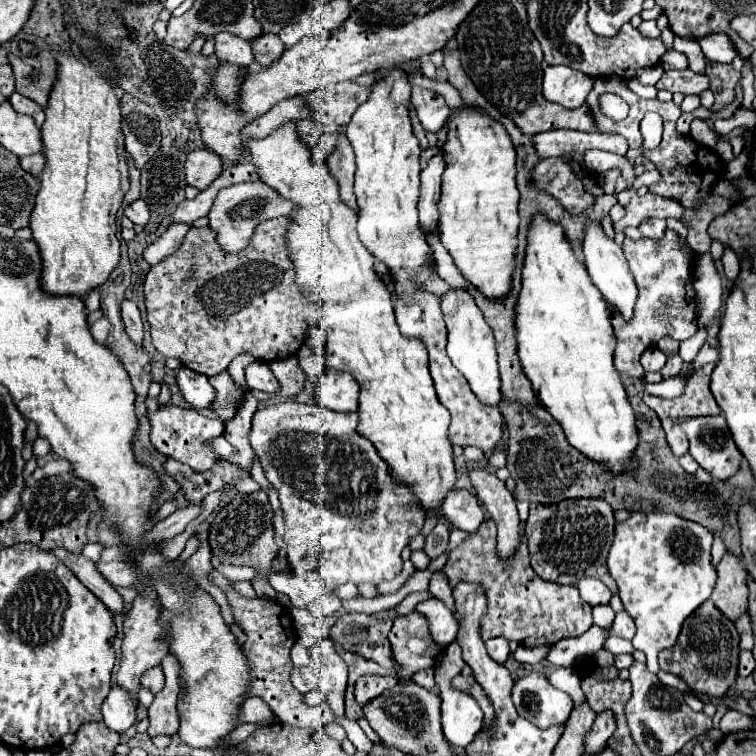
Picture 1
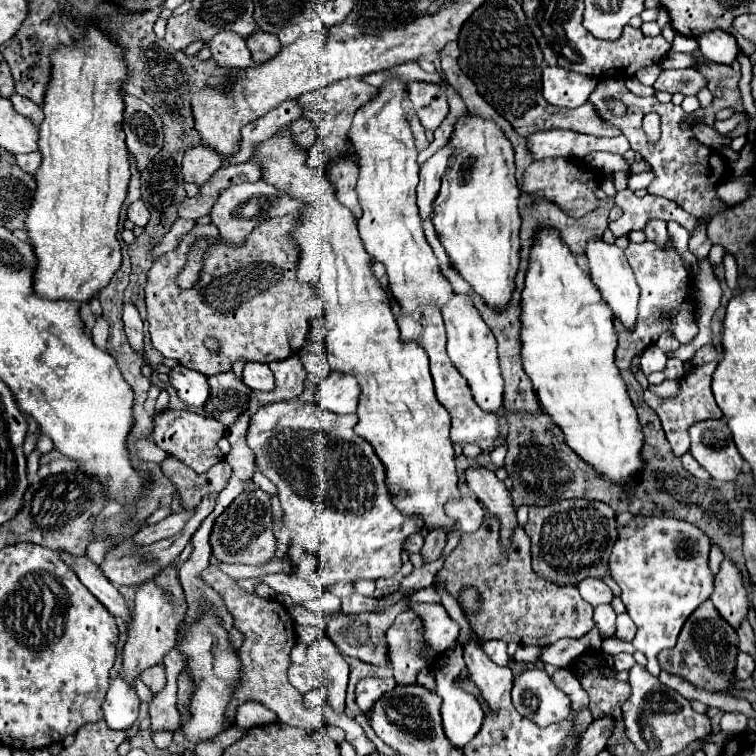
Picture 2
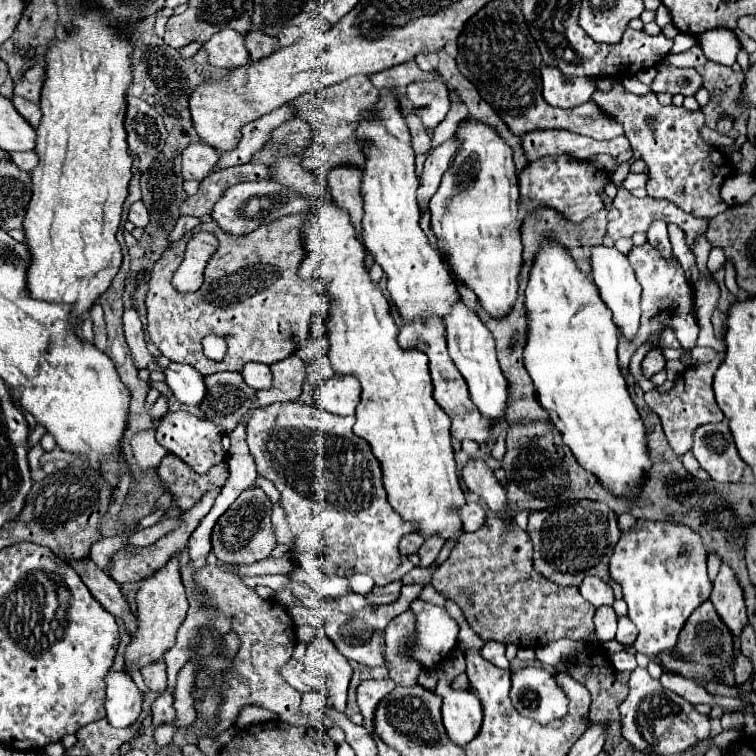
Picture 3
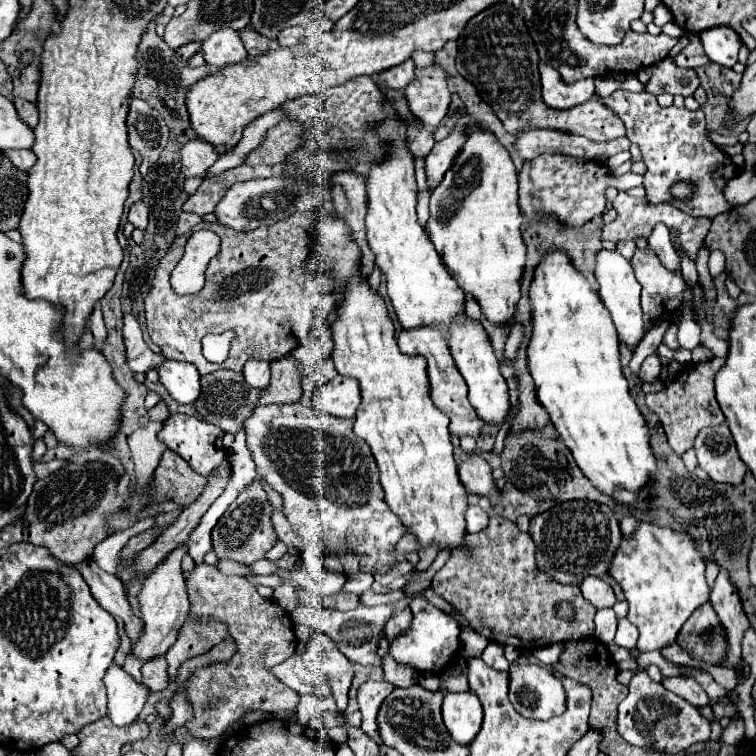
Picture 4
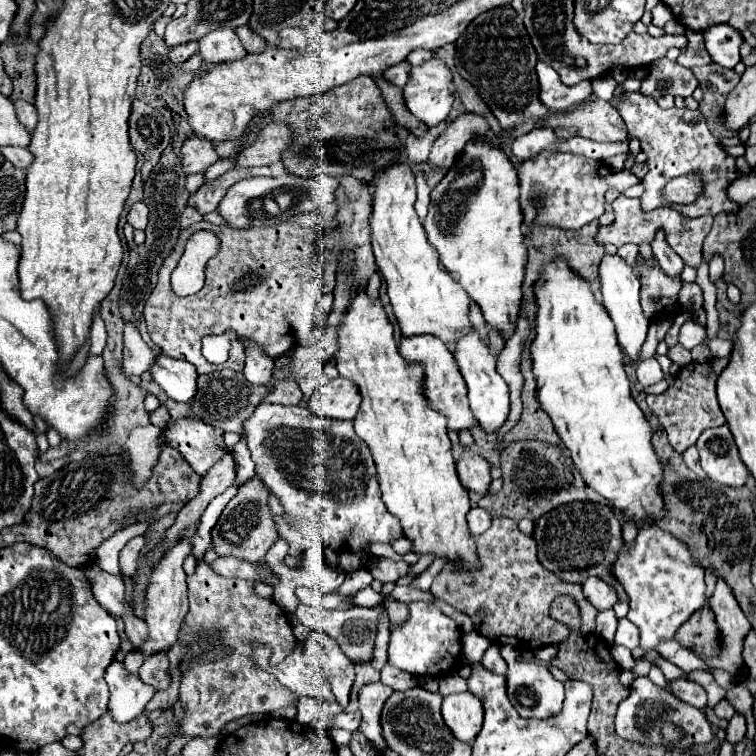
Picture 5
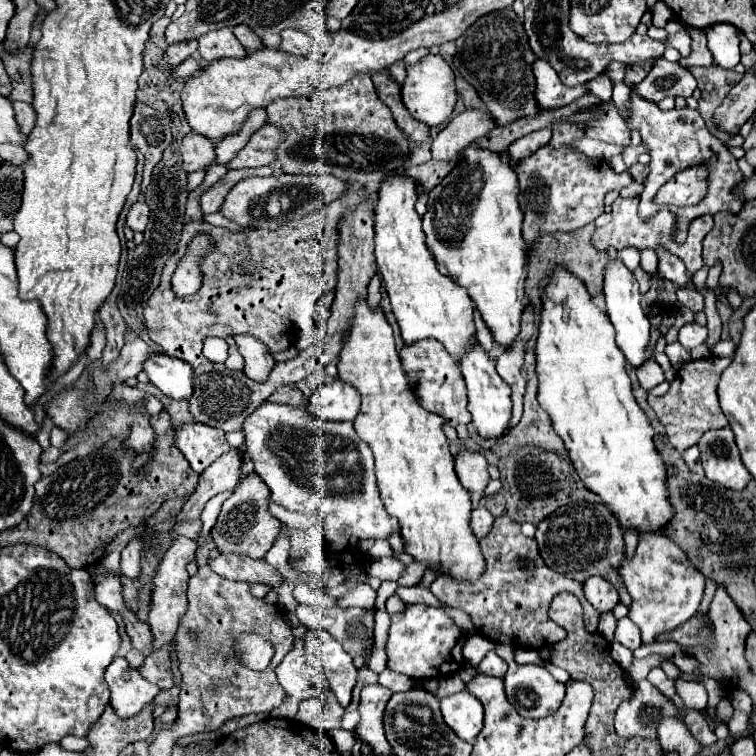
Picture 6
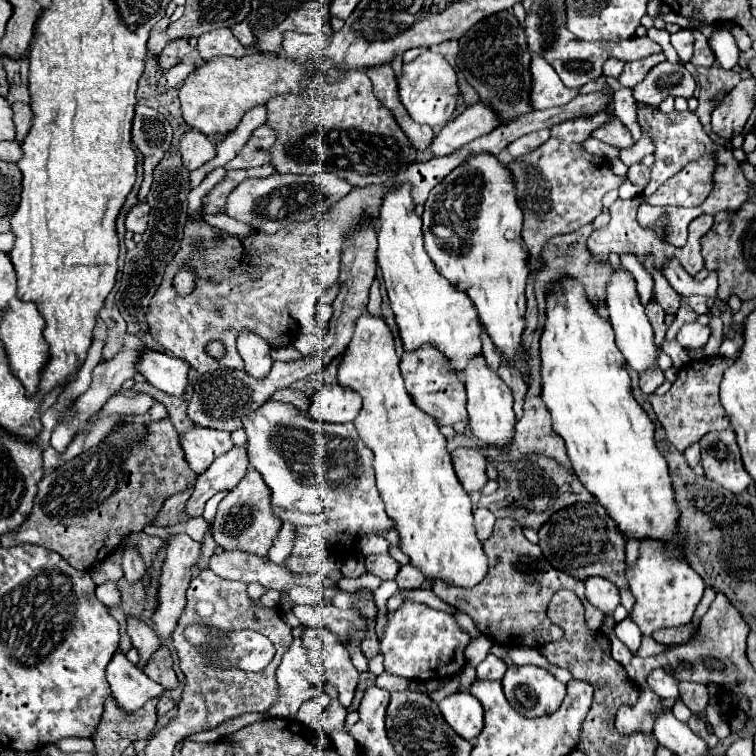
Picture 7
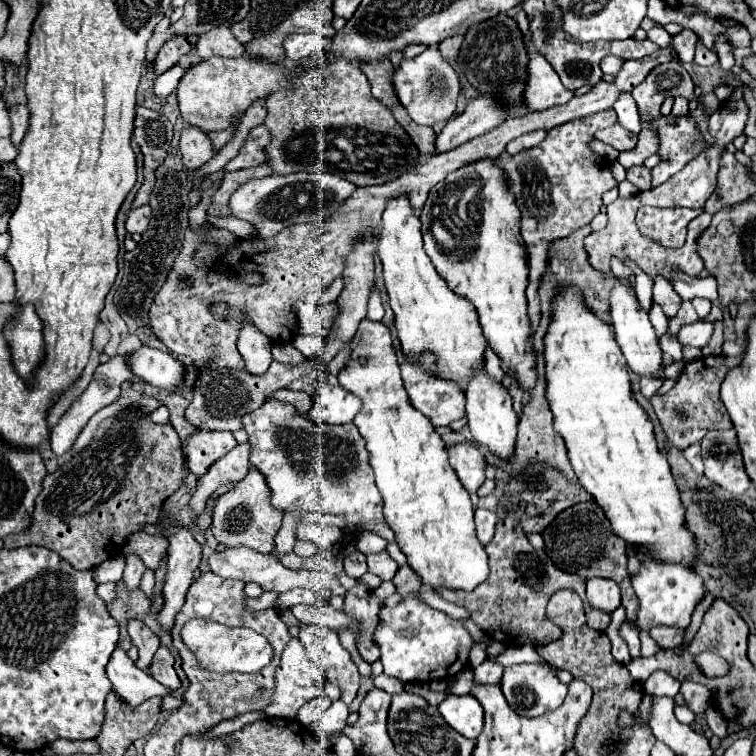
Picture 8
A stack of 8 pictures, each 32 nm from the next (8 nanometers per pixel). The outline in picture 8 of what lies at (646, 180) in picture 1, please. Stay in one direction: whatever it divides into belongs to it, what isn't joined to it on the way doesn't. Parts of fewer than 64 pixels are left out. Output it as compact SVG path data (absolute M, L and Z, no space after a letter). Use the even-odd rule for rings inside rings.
M604 110L604 112L590 114L586 118L564 122L548 130L546 140L540 142L536 148L520 152L504 164L508 184L512 184L510 188L522 212L520 230L528 250L528 266L530 266L530 282L526 288L526 296L528 296L528 310L530 310L528 314L530 314L532 328L536 328L536 324L540 322L540 302L538 302L536 288L548 264L548 258L546 258L548 242L552 242L554 238L568 236L578 228L590 224L592 216L596 216L602 208L604 192L618 186L616 178L610 174L608 161L600 160L600 156L592 154L592 150L588 148L588 142L594 140L594 132L614 122L616 122L614 110ZM544 176L550 188L548 192L550 198L544 198Z

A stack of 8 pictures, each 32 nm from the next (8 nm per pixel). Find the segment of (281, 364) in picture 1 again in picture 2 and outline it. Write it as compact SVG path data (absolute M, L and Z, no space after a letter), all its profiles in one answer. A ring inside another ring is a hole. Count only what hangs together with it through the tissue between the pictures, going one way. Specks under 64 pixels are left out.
M274 374L274 378L276 378L276 388L272 392L254 392L254 398L260 404L290 400L302 394L306 374Z

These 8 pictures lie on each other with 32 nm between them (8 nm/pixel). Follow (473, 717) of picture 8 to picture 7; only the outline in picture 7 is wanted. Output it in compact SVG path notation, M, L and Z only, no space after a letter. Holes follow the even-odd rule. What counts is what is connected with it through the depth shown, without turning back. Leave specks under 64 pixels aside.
M458 692L444 698L440 704L444 720L452 730L468 742L474 742L484 726L484 708L470 692Z

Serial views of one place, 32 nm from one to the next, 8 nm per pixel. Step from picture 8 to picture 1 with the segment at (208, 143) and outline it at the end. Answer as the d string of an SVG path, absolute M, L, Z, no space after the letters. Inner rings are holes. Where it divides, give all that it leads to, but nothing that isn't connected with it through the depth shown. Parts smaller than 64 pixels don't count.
M206 148L194 150L186 160L186 182L188 186L204 190L208 184L212 184L212 180L216 180L216 176L220 176L220 170L224 170L220 156Z

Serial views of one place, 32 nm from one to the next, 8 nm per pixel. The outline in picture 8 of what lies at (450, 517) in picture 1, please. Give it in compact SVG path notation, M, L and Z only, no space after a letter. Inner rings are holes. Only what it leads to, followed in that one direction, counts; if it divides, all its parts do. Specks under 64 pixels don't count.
M476 508L474 518L476 518L476 536L478 536L478 540L482 544L490 542L492 536L494 536L494 526L498 522L496 514L490 512L490 510L486 510L486 508Z

